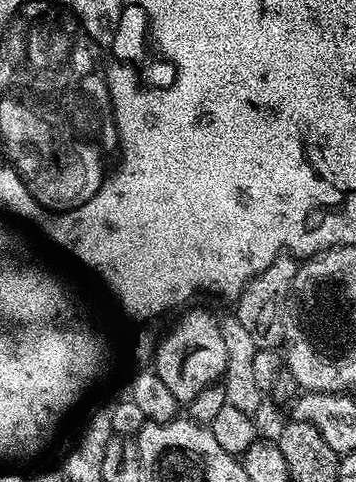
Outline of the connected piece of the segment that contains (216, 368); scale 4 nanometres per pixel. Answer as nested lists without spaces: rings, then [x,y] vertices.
[[[191,306],[191,311],[183,310],[178,324],[157,344],[158,356],[152,364],[160,380],[172,391],[179,404],[186,405],[204,389],[217,384],[226,374],[228,352],[224,349],[224,340],[220,337],[220,322],[210,311],[202,307]]]

